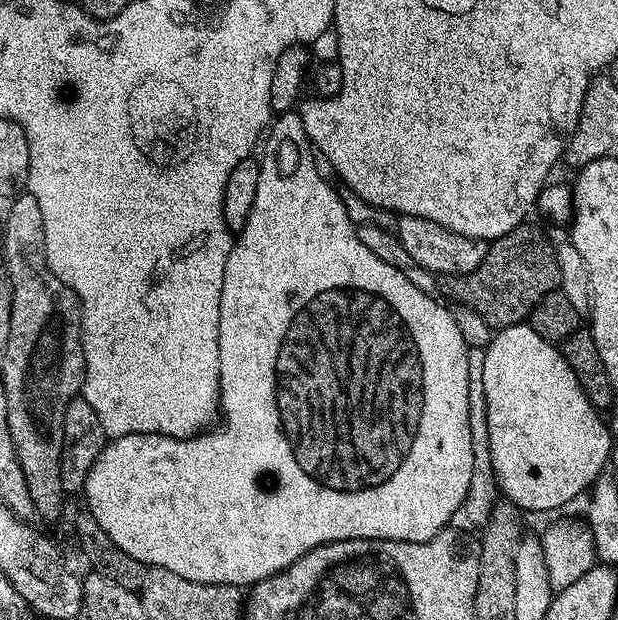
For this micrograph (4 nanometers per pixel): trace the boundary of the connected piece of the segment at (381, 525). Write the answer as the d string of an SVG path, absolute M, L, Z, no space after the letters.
M279 113L268 127L264 146L265 142L266 155L261 155L260 158L260 180L256 184L256 201L252 204L252 212L248 216L244 228L237 231L234 238L234 247L228 252L228 264L224 264L224 288L220 292L220 336L218 337L220 388L218 393L220 395L220 414L223 419L226 417L226 423L219 430L210 428L189 438L169 438L163 434L129 434L107 441L106 447L100 452L100 456L96 460L96 464L92 464L92 472L88 472L84 491L87 502L85 502L85 505L90 514L96 516L100 528L104 528L107 536L121 550L128 552L128 556L140 560L147 568L159 566L160 568L168 568L168 572L176 572L176 576L184 576L184 580L196 580L204 584L224 584L225 586L237 586L239 588L253 587L254 583L273 574L279 574L284 568L288 568L293 562L300 560L300 556L312 552L312 548L323 546L329 542L343 542L357 538L379 538L393 542L427 542L432 540L432 536L436 536L441 530L447 529L453 523L450 521L453 520L454 513L458 514L463 509L463 502L465 497L468 496L473 474L472 435L468 422L468 347L464 336L460 336L460 328L456 328L453 313L433 293L416 288L416 284L412 284L412 280L408 280L408 276L404 276L402 270L388 264L388 260L380 260L380 256L373 254L361 242L358 235L358 226L356 222L350 219L350 214L346 211L345 200L330 187L329 180L318 171L319 159L316 157L314 147L310 144L308 132L304 132L304 120L301 113Z

